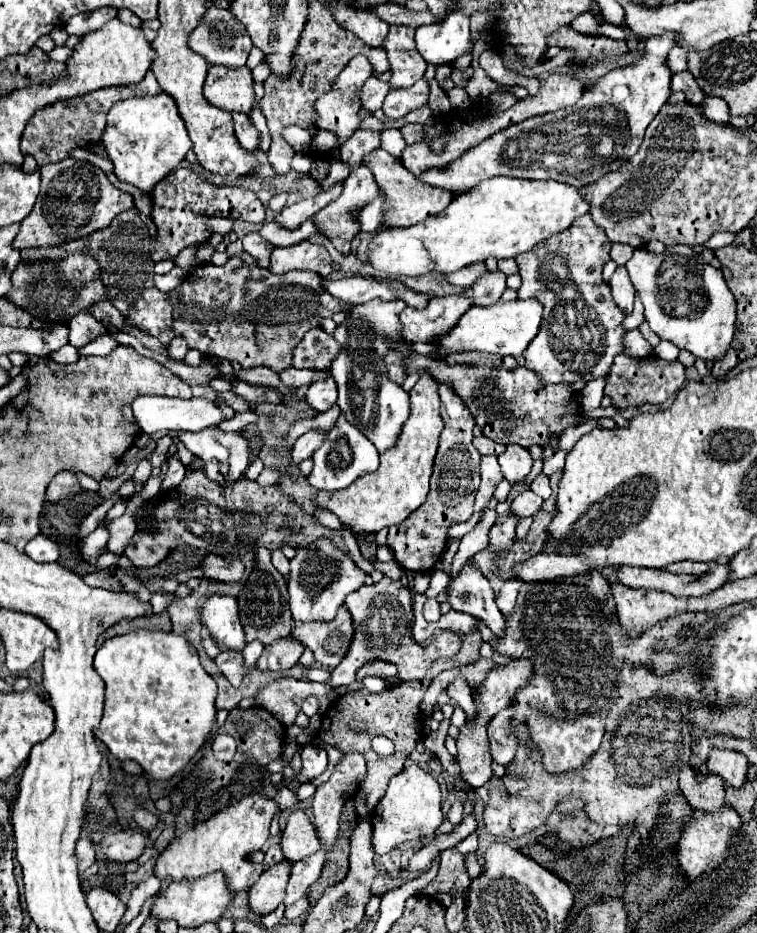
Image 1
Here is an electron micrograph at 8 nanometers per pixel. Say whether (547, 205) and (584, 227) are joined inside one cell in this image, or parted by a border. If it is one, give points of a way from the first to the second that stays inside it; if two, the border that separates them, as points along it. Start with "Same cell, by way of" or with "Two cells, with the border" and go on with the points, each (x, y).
Two cells, with the border (514, 258), (518, 254), (533, 250), (534, 246), (537, 246), (540, 242), (545, 242), (550, 236), (555, 236), (569, 228), (576, 218), (589, 213)

